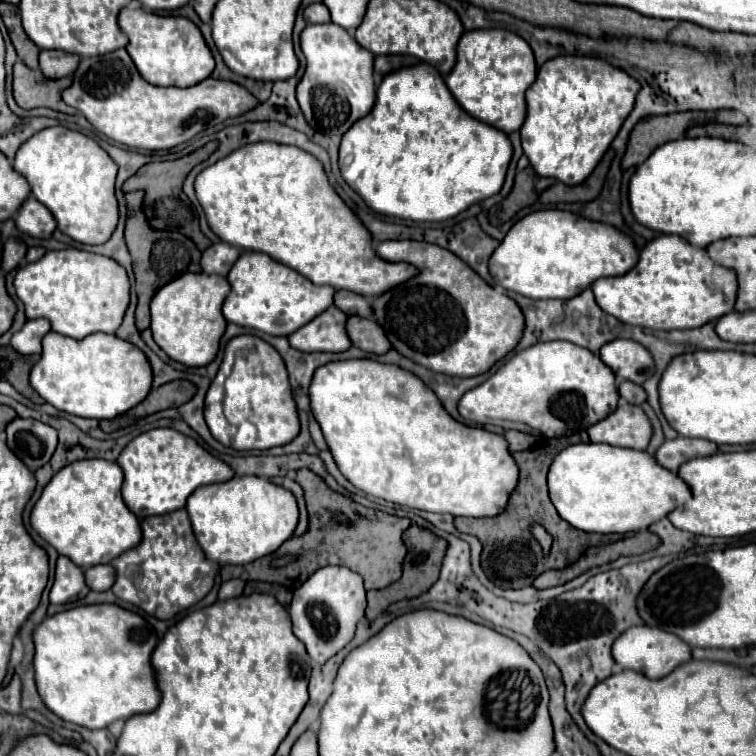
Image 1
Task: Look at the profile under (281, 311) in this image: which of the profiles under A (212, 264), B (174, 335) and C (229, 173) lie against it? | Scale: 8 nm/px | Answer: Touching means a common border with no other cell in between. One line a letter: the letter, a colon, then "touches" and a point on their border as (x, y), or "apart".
A: touches (233, 264)
B: touches (224, 300)
C: touches (290, 268)

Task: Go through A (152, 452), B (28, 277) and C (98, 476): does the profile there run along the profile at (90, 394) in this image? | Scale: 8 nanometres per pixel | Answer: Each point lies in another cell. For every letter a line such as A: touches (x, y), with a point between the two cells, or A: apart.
A: apart
B: touches (81, 338)
C: apart

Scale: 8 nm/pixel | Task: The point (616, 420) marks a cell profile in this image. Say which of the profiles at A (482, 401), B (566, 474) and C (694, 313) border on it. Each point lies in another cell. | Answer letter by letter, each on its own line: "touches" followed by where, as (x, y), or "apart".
A: touches (603, 418)
B: touches (617, 446)
C: apart

